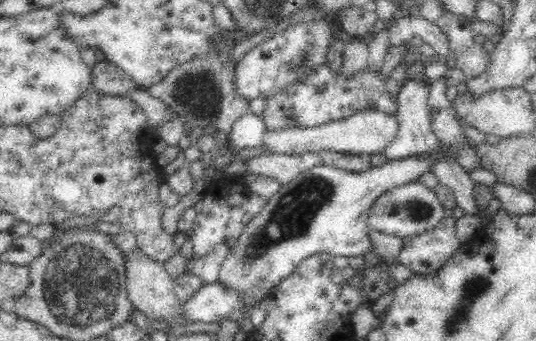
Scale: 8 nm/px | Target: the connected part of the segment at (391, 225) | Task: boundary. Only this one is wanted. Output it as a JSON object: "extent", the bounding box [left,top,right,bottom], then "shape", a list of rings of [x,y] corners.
{"extent":[366,182,444,238],"shape":[[[418,182],[417,184],[394,188],[391,192],[377,198],[370,209],[366,222],[372,231],[385,233],[385,235],[402,238],[415,237],[415,235],[421,235],[425,231],[435,229],[444,218],[444,210],[437,196],[435,196],[435,191]]]}

